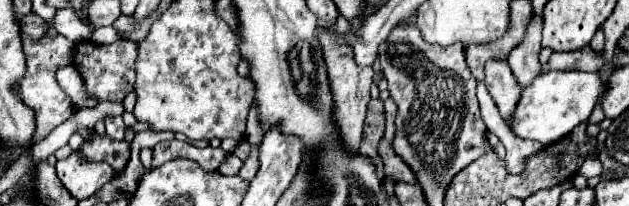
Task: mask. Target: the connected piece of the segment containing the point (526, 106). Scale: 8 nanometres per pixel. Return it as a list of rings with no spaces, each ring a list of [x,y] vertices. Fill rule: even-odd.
[[[548,72],[540,74],[530,86],[522,90],[516,112],[508,122],[508,128],[514,136],[522,140],[538,140],[544,146],[550,146],[566,138],[580,122],[588,120],[598,96],[606,92],[606,86],[600,80],[598,72]]]

